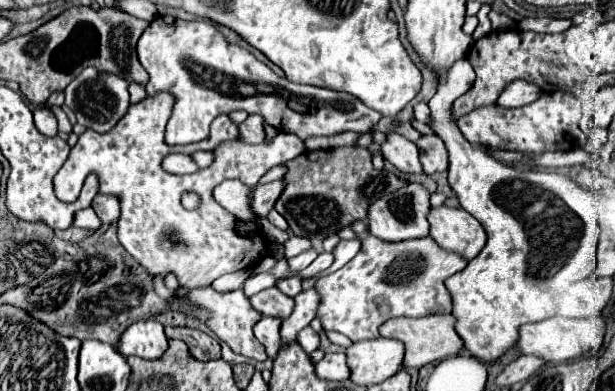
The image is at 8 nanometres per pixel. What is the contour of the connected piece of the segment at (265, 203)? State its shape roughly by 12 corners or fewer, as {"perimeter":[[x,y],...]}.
{"perimeter":[[281,181],[257,185],[249,201],[255,217],[265,217],[281,195]]}

